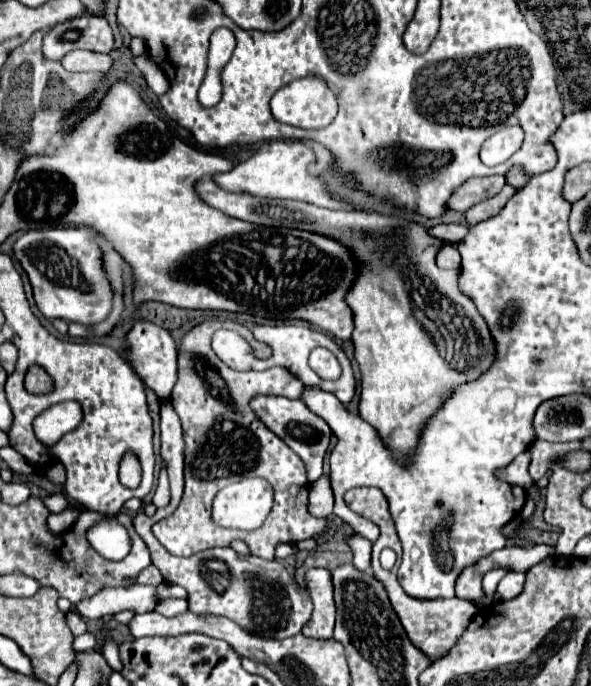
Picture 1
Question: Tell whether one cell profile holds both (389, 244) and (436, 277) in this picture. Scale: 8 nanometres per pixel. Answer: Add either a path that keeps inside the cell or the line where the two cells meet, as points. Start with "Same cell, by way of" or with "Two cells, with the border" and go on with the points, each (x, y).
Same cell, by way of (415, 257)

